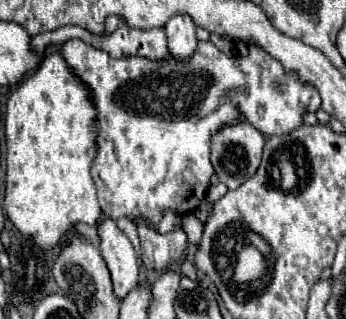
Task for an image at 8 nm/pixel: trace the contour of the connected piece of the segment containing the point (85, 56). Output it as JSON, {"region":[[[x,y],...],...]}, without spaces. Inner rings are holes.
{"region":[[[82,40],[64,42],[60,46],[60,54],[72,74],[76,74],[92,92],[92,102],[100,120],[96,156],[92,162],[92,180],[96,184],[100,208],[112,220],[128,216],[130,220],[142,218],[156,226],[166,210],[186,214],[198,208],[214,174],[208,140],[222,124],[232,124],[244,118],[264,136],[288,134],[302,124],[302,112],[314,112],[320,108],[320,96],[312,86],[302,84],[296,74],[286,72],[278,60],[270,58],[256,46],[248,46],[246,58],[236,58],[222,54],[210,42],[198,42],[194,56],[186,64],[174,58],[168,62],[144,60],[138,56],[116,60],[108,56],[108,52],[98,50]]]}

